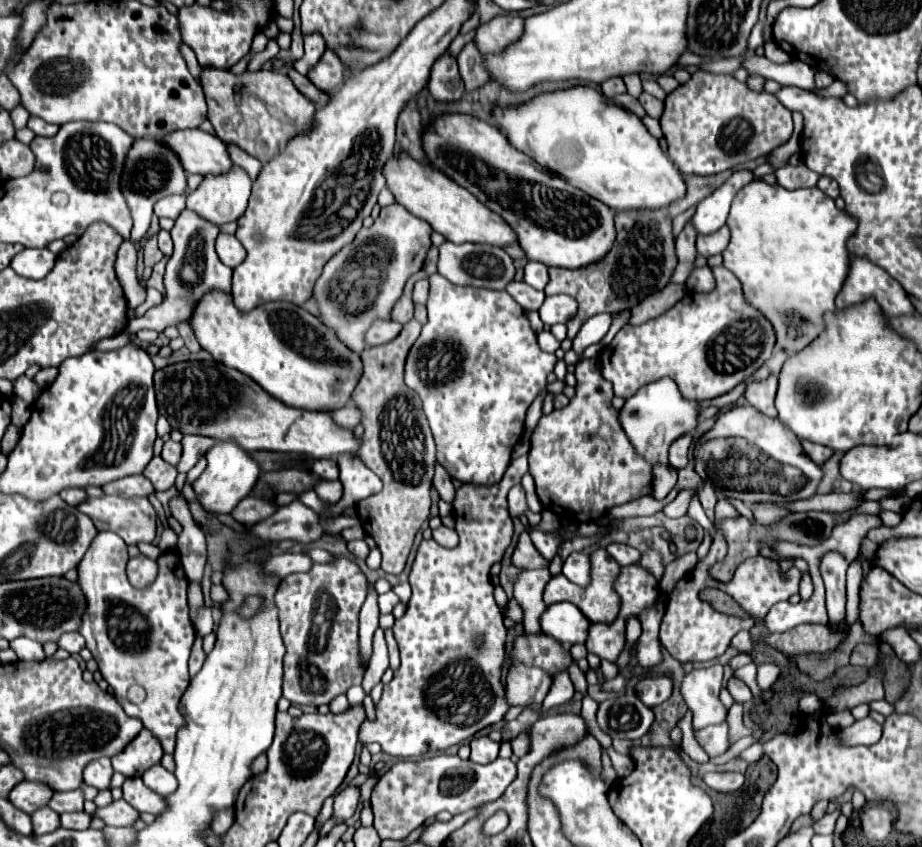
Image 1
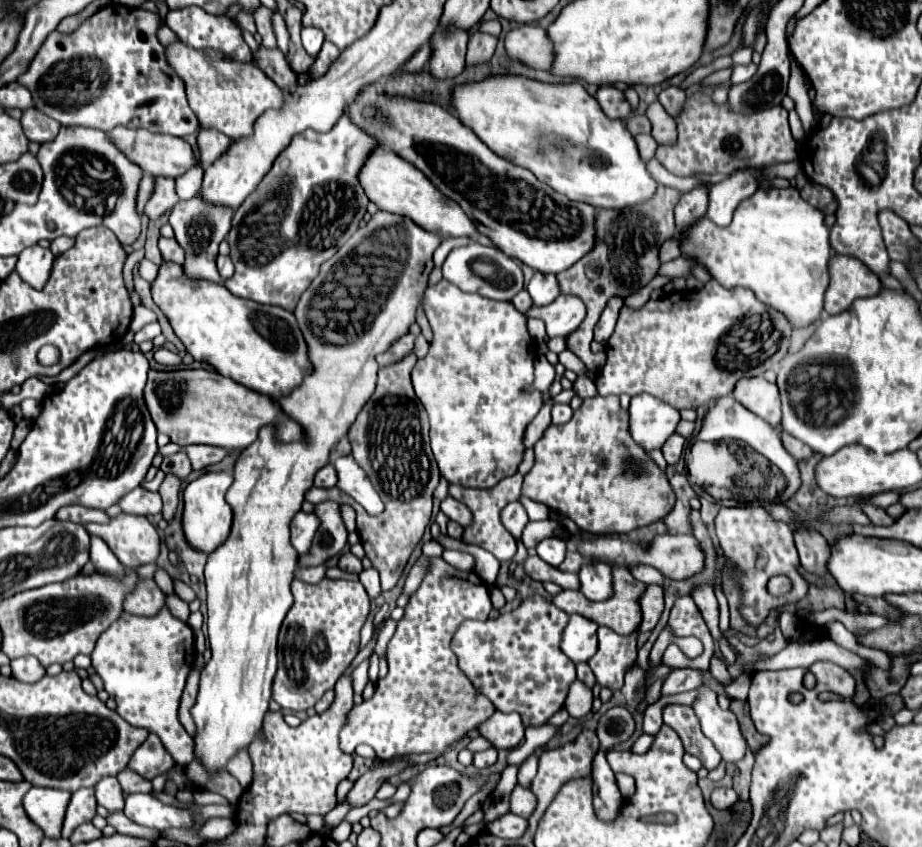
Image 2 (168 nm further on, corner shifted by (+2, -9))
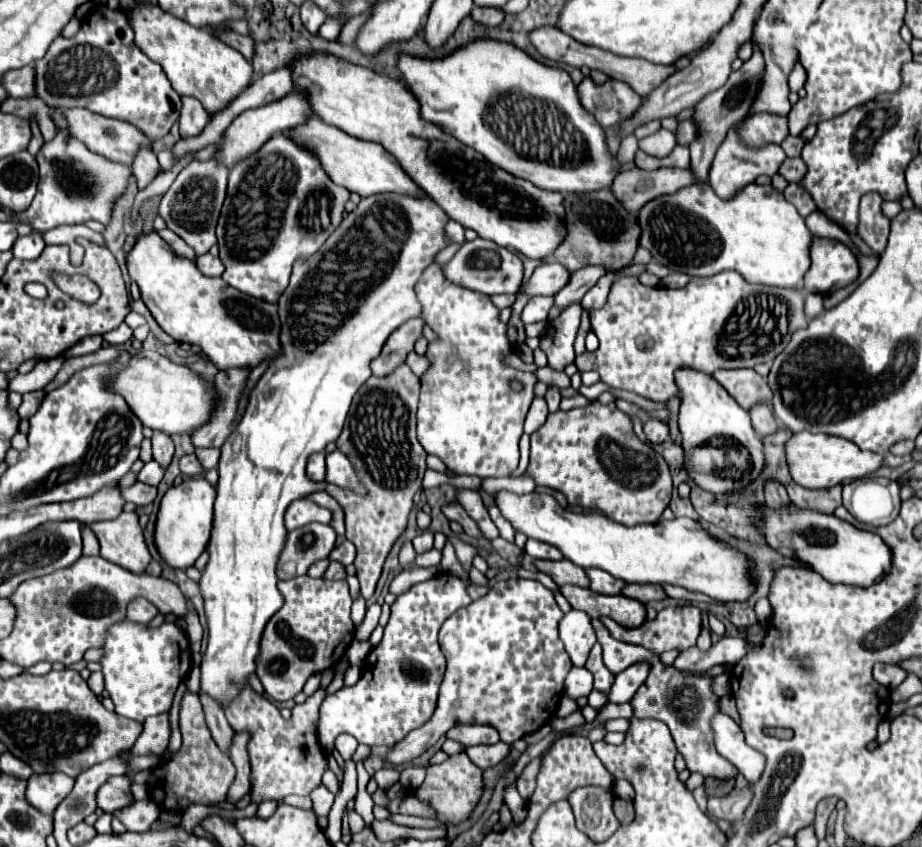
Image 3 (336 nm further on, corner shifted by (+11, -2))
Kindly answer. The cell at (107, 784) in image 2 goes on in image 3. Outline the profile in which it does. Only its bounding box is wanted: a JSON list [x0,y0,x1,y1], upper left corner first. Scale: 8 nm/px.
[97,776,133,812]

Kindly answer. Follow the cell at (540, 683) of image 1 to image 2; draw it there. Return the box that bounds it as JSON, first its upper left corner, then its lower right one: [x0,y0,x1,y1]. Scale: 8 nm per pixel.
[478,711,524,749]

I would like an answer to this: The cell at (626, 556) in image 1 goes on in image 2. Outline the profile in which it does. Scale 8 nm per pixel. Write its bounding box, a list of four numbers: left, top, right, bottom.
[629,565,663,587]

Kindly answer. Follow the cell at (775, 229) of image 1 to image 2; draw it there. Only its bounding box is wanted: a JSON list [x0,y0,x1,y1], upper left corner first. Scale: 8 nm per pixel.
[676,187,830,327]

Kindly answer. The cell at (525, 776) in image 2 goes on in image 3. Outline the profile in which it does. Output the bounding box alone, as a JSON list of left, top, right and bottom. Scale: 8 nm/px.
[503,784,527,824]

